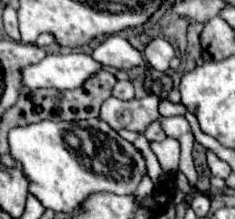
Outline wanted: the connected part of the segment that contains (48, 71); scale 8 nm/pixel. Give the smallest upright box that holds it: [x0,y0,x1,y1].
[23,53,103,89]

